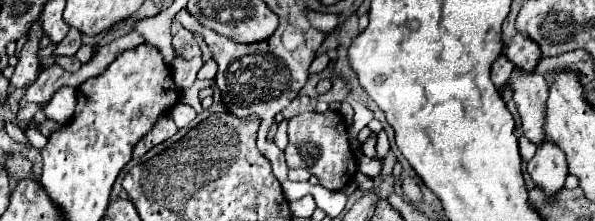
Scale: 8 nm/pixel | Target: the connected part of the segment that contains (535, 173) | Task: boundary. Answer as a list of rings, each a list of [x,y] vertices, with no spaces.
[[[545,141],[537,149],[535,157],[527,163],[527,171],[529,171],[535,187],[541,187],[541,191],[545,191],[545,195],[555,197],[567,179],[565,153],[557,145]]]

